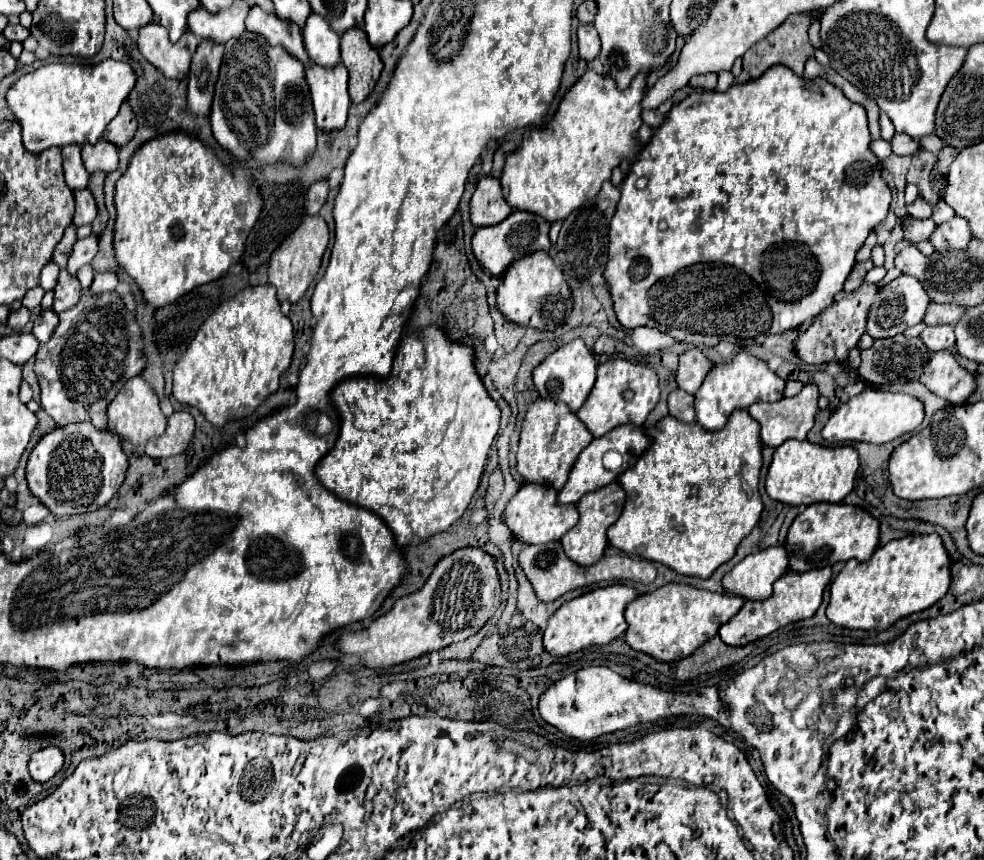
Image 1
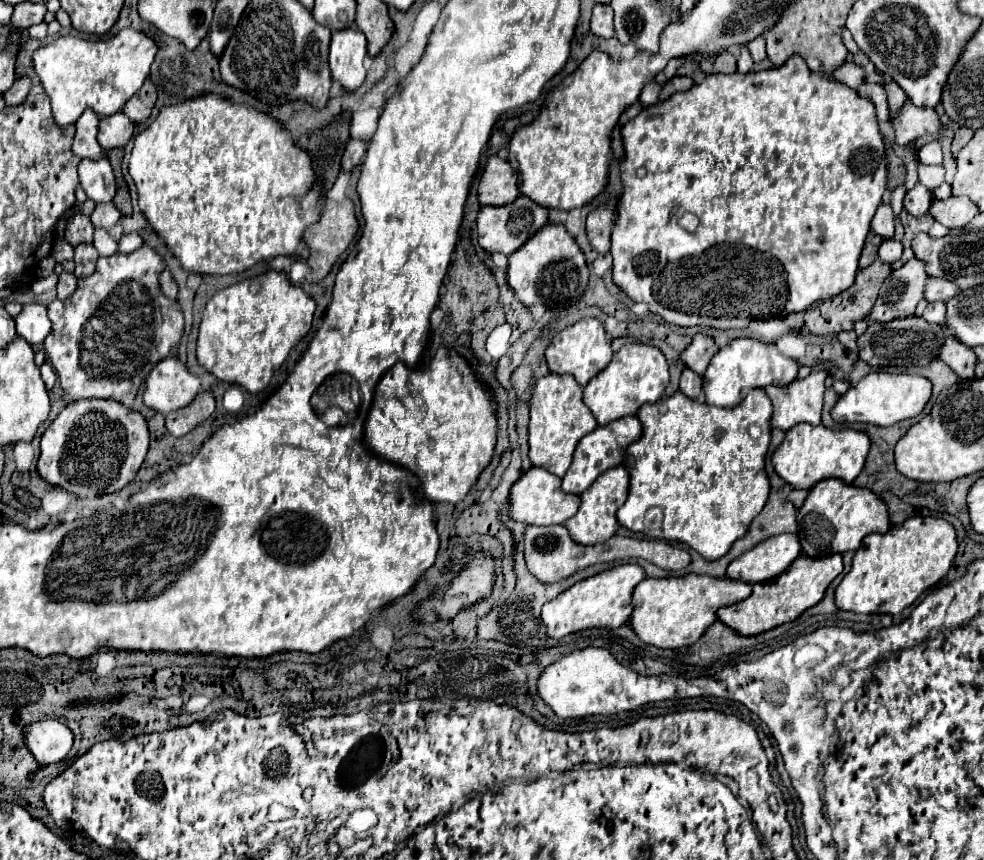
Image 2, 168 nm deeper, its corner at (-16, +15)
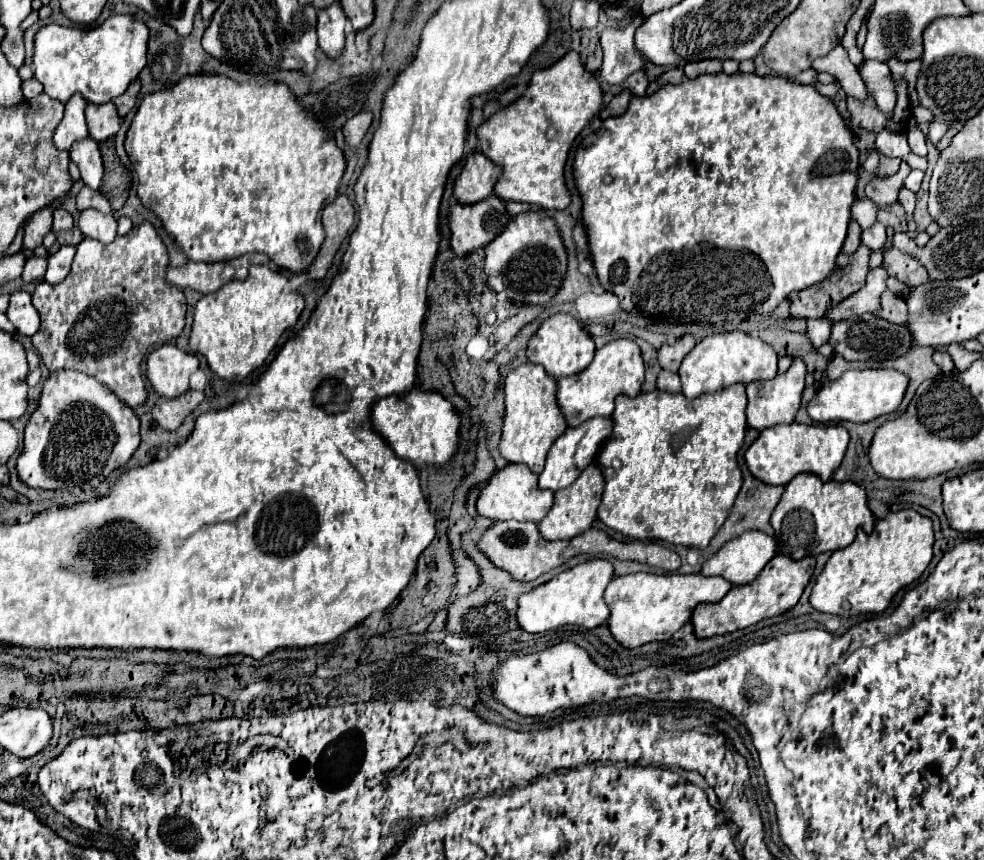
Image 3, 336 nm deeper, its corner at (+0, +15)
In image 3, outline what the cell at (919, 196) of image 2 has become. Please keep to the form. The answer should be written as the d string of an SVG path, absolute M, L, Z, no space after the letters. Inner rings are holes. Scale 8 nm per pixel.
M902 161L900 164L900 170L892 176L886 176L886 178L872 178L866 186L866 196L880 204L880 206L892 206L898 202L898 192L900 192L900 186L904 186L904 180L906 176L910 174L910 166L906 162Z

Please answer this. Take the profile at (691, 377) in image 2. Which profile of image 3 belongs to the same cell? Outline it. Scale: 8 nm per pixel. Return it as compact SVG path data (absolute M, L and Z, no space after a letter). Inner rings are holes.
M662 370L660 376L658 376L658 382L656 382L658 390L664 390L664 392L680 392L682 390L682 384L680 384L680 376L674 374L674 372L668 372L668 370Z

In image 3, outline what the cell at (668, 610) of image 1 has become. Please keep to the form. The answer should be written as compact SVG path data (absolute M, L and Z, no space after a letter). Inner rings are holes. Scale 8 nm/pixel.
M628 574L616 576L606 592L604 602L610 608L608 628L612 636L626 648L638 648L648 642L668 640L686 622L690 622L692 612L702 602L720 602L732 584L720 576L706 578L702 574Z

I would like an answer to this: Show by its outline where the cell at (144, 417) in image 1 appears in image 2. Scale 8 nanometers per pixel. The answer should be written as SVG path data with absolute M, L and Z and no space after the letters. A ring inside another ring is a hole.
M170 354L164 360L160 360L146 378L144 404L166 416L172 410L190 404L198 390L200 378L188 372L186 364L180 362L178 356Z

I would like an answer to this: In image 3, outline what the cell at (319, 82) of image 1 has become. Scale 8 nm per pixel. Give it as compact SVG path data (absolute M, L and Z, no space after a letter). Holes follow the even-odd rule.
M340 4L318 12L318 46L330 60L338 58L344 50L344 26L346 18Z

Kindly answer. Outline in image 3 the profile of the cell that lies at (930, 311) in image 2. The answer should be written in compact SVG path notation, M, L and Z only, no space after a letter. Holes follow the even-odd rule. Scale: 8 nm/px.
M886 292L886 296L882 296L880 302L880 312L882 318L896 322L896 324L906 324L908 322L908 306L906 300L900 296L894 296L892 292Z

